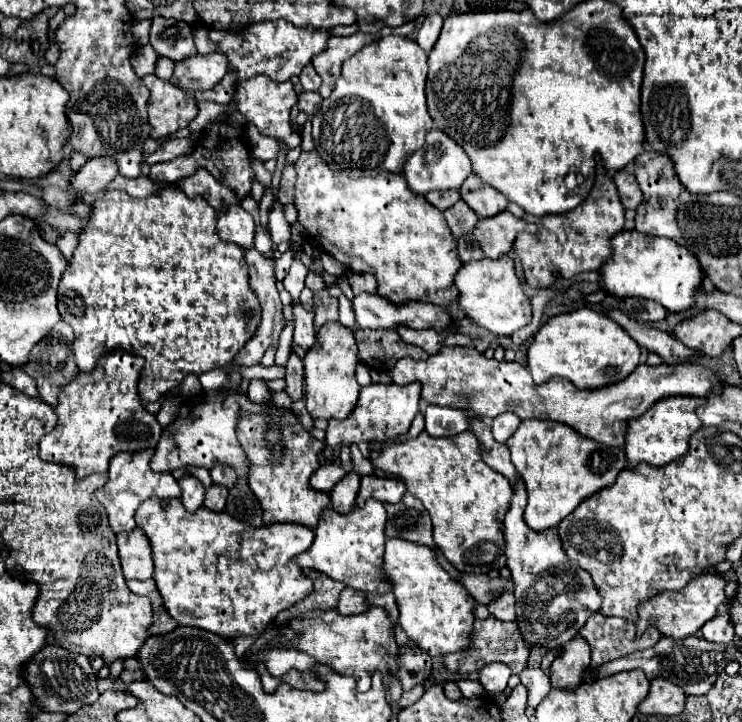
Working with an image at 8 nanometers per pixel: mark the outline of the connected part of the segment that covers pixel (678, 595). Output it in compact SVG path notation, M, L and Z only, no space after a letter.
M702 572L702 576L698 574L680 592L660 592L652 596L650 600L638 606L638 622L636 622L638 634L644 632L648 626L656 626L664 636L674 636L674 638L692 636L696 630L702 628L704 622L716 616L718 606L726 600L724 586L726 586L726 580L720 574Z

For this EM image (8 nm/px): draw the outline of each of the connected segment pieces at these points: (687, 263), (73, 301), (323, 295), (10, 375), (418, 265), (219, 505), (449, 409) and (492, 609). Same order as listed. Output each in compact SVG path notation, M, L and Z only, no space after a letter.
M618 232L612 240L612 256L600 268L600 290L614 298L648 298L668 308L684 312L694 304L694 292L702 284L698 260L670 238L646 236L640 232Z
M160 188L158 192L150 194L144 200L132 198L132 196L128 196L126 192L120 192L120 190L112 190L112 192L104 192L102 196L98 196L94 200L92 208L94 210L92 210L86 226L78 234L78 246L76 246L76 250L74 250L66 270L64 270L60 286L58 286L58 310L60 310L62 320L66 320L74 330L72 350L74 350L78 368L88 372L90 368L94 368L94 364L98 362L98 356L102 356L102 352L114 350L114 348L130 350L134 354L140 354L146 360L144 374L140 378L140 398L148 400L148 402L156 402L166 392L170 392L172 388L180 386L182 380L188 374L202 374L202 372L208 372L208 370L214 370L218 366L224 366L224 364L232 362L236 358L236 354L244 348L244 344L258 330L260 318L262 318L260 316L262 306L260 306L256 294L250 288L242 248L238 244L224 242L214 230L214 214L218 214L218 212L202 196L188 198L180 188Z
M316 292L314 294L314 304L322 304L322 310L316 308L316 318L314 318L316 328L320 328L326 322L338 320L338 298L330 296L328 292Z
M12 368L10 372L2 374L2 380L6 384L10 384L12 388L18 388L20 392L26 392L26 396L34 396L34 398L38 396L34 380L30 380L30 376L26 376L26 372L22 368Z
M316 150L302 152L296 168L296 194L294 206L298 210L297 221L302 224L312 244L320 246L326 254L342 262L352 272L370 272L378 280L378 294L390 298L394 304L404 302L430 302L448 306L454 302L454 276L462 266L452 238L446 226L444 214L430 204L424 196L414 196L402 174L382 172L374 178L352 180L328 168Z
M212 484L208 490L206 490L206 498L204 498L204 506L208 510L222 510L224 504L226 504L226 496L228 496L228 488L226 486L220 486L220 484Z
M428 406L424 412L430 436L456 436L470 430L470 410L454 406Z
M502 592L488 604L488 612L498 618L498 620L514 620L514 594L512 592Z

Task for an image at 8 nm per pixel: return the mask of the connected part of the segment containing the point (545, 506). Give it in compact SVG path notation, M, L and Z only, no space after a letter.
M522 420L518 430L506 440L506 446L528 492L524 520L534 532L558 526L582 498L612 486L618 472L626 468L624 448L598 444L552 420Z

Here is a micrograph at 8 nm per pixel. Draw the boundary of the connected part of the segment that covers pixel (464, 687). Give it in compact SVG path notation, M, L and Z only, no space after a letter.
M456 680L456 686L460 688L464 698L480 698L480 696L484 696L484 688L476 680Z

